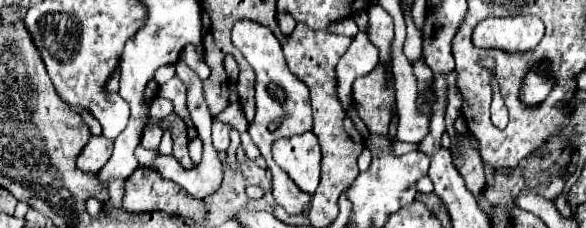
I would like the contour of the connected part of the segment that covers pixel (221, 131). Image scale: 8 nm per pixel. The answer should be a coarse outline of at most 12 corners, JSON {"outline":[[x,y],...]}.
{"outline":[[213,122],[215,150],[229,148],[231,126]]}

